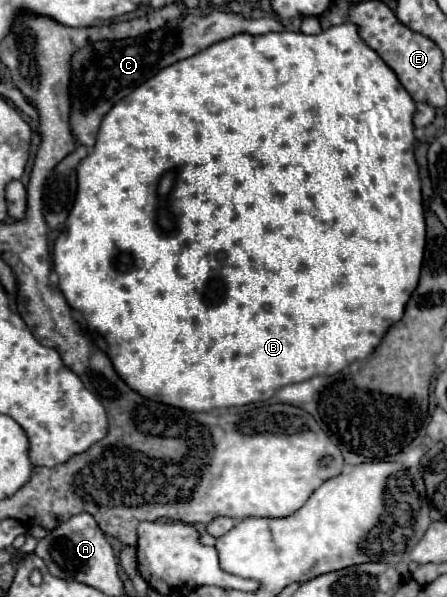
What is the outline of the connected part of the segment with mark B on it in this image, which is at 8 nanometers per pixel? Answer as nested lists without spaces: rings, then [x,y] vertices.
[[[352,22],[330,26],[328,30],[306,36],[302,32],[268,32],[262,36],[252,34],[236,34],[232,38],[226,38],[222,42],[216,42],[214,46],[176,62],[174,66],[166,66],[166,70],[160,70],[154,78],[146,80],[138,90],[122,98],[102,120],[102,126],[98,130],[98,150],[92,150],[80,164],[78,164],[78,194],[74,208],[68,214],[68,220],[64,224],[64,230],[60,232],[58,240],[54,242],[54,270],[58,274],[58,288],[62,290],[66,302],[76,310],[82,320],[86,322],[88,330],[98,338],[108,338],[108,342],[96,342],[106,354],[110,354],[110,360],[114,364],[114,370],[118,376],[140,396],[162,402],[168,406],[176,406],[188,412],[208,412],[212,408],[228,408],[228,406],[244,406],[250,402],[262,402],[270,400],[274,392],[280,386],[304,382],[314,376],[330,376],[338,374],[342,368],[356,360],[364,360],[372,354],[376,344],[380,344],[382,336],[390,328],[392,320],[398,322],[404,314],[404,306],[410,298],[410,294],[416,290],[418,278],[420,278],[420,266],[424,258],[424,208],[422,208],[422,194],[420,194],[420,178],[418,178],[418,166],[414,160],[414,102],[410,94],[404,90],[404,86],[398,82],[396,74],[384,64],[384,60],[364,44],[364,40],[358,34],[358,26]]]

